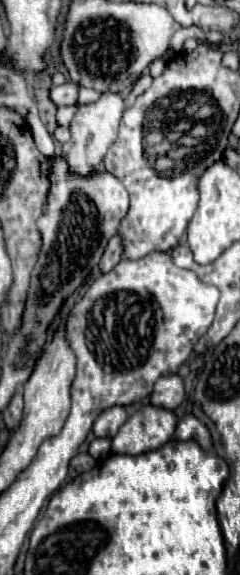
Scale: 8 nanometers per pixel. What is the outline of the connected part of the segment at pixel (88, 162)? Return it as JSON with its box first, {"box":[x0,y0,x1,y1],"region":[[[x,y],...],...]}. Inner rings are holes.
{"box":[64,92,124,176],"region":[[[104,92],[96,102],[78,108],[70,124],[72,138],[64,144],[64,156],[68,156],[68,164],[72,164],[76,172],[84,176],[84,172],[92,172],[92,168],[100,166],[104,154],[112,146],[112,140],[116,140],[116,128],[120,124],[122,112],[124,112],[124,98],[118,92]]]}

